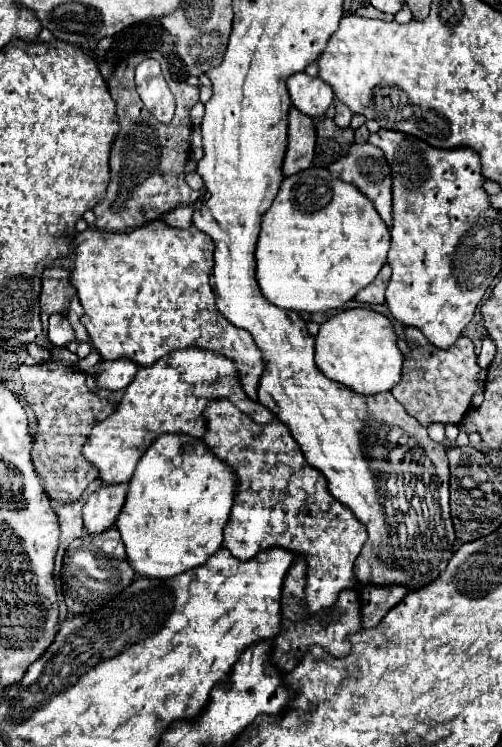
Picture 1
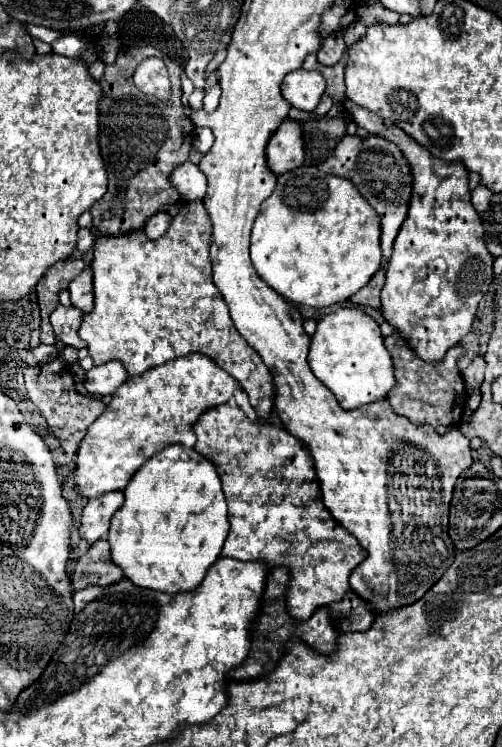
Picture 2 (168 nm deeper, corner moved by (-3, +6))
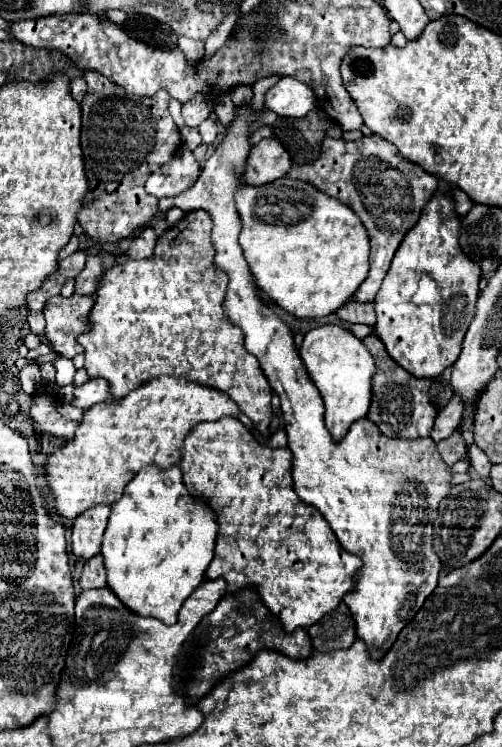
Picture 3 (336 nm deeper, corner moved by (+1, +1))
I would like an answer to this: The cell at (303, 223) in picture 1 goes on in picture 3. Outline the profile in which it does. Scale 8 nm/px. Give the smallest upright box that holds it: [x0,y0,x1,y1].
[236,177,370,319]

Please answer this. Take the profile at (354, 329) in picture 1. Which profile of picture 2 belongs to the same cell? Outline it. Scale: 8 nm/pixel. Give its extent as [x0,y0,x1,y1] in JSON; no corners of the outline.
[308,306,396,410]

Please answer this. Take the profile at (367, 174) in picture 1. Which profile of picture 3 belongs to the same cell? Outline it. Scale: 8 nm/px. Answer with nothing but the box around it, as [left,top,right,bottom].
[288,135,438,301]

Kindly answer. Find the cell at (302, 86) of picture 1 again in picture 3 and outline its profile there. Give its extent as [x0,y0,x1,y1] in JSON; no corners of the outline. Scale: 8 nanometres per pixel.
[264,77,316,117]

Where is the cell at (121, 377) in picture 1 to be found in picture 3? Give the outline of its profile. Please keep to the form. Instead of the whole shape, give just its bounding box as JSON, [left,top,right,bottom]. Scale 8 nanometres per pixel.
[72,379,110,409]

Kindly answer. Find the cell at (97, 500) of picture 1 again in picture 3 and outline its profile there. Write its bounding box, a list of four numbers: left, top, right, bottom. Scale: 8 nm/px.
[72,505,110,559]

